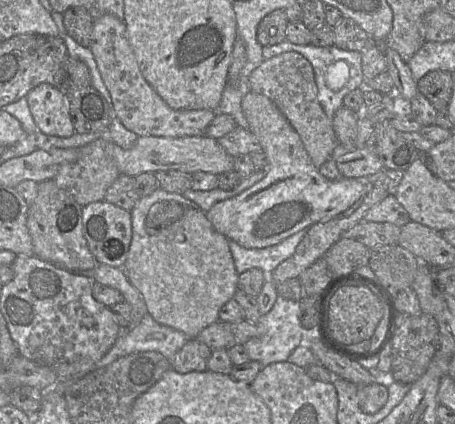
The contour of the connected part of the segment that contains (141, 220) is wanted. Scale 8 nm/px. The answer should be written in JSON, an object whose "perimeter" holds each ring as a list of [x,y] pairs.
{"perimeter":[[[158,188],[150,195],[141,197],[130,213],[132,223],[132,239],[130,242],[127,259],[122,269],[125,271],[130,283],[143,296],[149,313],[157,322],[184,332],[190,339],[195,339],[204,328],[220,321],[219,312],[221,308],[230,299],[234,298],[234,295],[238,290],[239,274],[235,269],[228,239],[213,228],[211,222],[206,217],[206,213],[202,211],[194,202],[186,199],[182,196],[182,194],[169,193],[161,188]]]}

